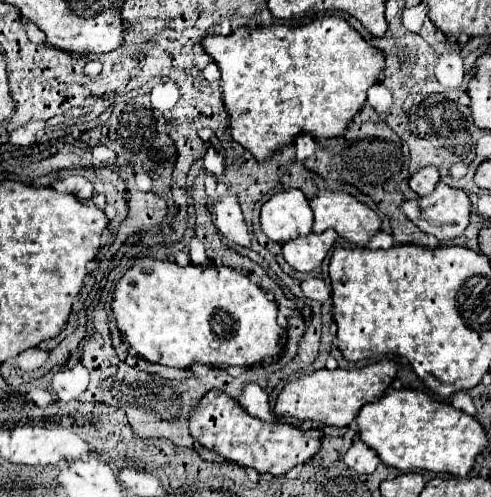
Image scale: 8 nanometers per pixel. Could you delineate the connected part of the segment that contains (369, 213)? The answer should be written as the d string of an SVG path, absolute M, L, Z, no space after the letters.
M321 190L311 200L311 208L315 212L313 222L315 234L333 228L351 244L365 248L369 240L381 230L379 216L369 206L357 202L347 192Z

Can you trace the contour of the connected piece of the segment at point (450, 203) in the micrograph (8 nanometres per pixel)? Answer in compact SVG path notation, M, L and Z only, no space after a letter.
M443 182L437 184L437 188L431 196L425 196L425 198L419 198L419 200L409 200L409 202L403 204L401 210L405 212L405 216L415 226L419 226L425 234L431 234L441 242L461 236L465 232L465 228L469 226L469 220L471 220L471 200L469 200L469 196L463 190L451 188Z

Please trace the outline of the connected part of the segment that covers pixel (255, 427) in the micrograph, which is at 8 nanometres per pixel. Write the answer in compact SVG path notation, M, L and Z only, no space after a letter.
M221 390L205 394L205 400L201 400L197 412L193 412L193 420L189 420L189 428L193 438L203 448L219 454L223 460L231 460L239 466L249 466L261 474L267 472L273 476L283 476L291 468L313 458L319 452L323 440L321 430L299 430L289 424L253 418L241 408L237 400Z

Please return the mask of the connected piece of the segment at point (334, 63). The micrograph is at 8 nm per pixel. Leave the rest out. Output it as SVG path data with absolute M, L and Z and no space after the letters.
M323 16L303 26L239 28L229 36L209 34L203 38L203 48L221 70L231 136L257 160L267 160L281 146L293 144L299 134L311 134L313 138L343 136L353 116L365 106L367 90L379 82L385 68L383 50L367 44L341 16Z

